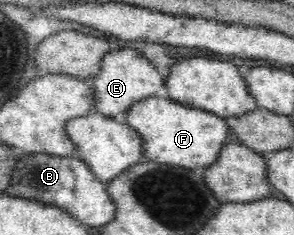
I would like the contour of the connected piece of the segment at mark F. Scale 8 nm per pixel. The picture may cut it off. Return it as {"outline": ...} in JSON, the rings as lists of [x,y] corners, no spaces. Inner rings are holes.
{"outline":[[[162,93],[141,99],[127,111],[127,125],[139,133],[143,161],[207,169],[229,140],[227,121],[201,109],[180,105]]]}

